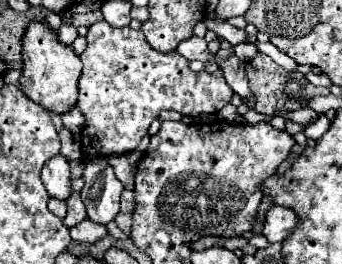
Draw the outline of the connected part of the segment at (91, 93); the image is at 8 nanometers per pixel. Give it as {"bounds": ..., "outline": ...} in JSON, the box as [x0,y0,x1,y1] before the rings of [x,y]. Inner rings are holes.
{"bounds":[76,21,232,159],"outline":[[[98,21],[88,29],[88,45],[82,59],[82,75],[78,81],[78,101],[76,107],[84,115],[82,127],[82,159],[92,157],[108,157],[122,155],[124,151],[134,151],[142,137],[148,133],[150,123],[160,115],[162,109],[176,109],[182,115],[200,115],[200,113],[218,113],[224,105],[230,103],[232,89],[228,87],[224,73],[218,69],[214,73],[194,73],[188,67],[188,59],[174,53],[162,53],[148,45],[142,31],[134,31],[130,27],[114,29],[106,21]]]}

